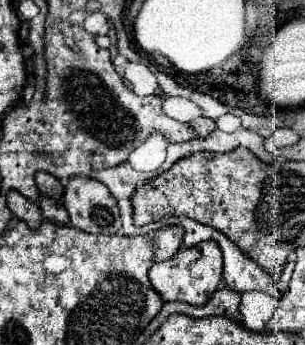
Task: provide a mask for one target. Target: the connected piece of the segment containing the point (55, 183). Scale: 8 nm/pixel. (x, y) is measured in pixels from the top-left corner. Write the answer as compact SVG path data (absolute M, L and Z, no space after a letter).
M40 171L40 173L36 175L36 185L38 185L40 193L46 195L46 197L62 199L62 195L64 195L62 183L60 183L56 177L52 177L50 173L42 173L42 171Z

